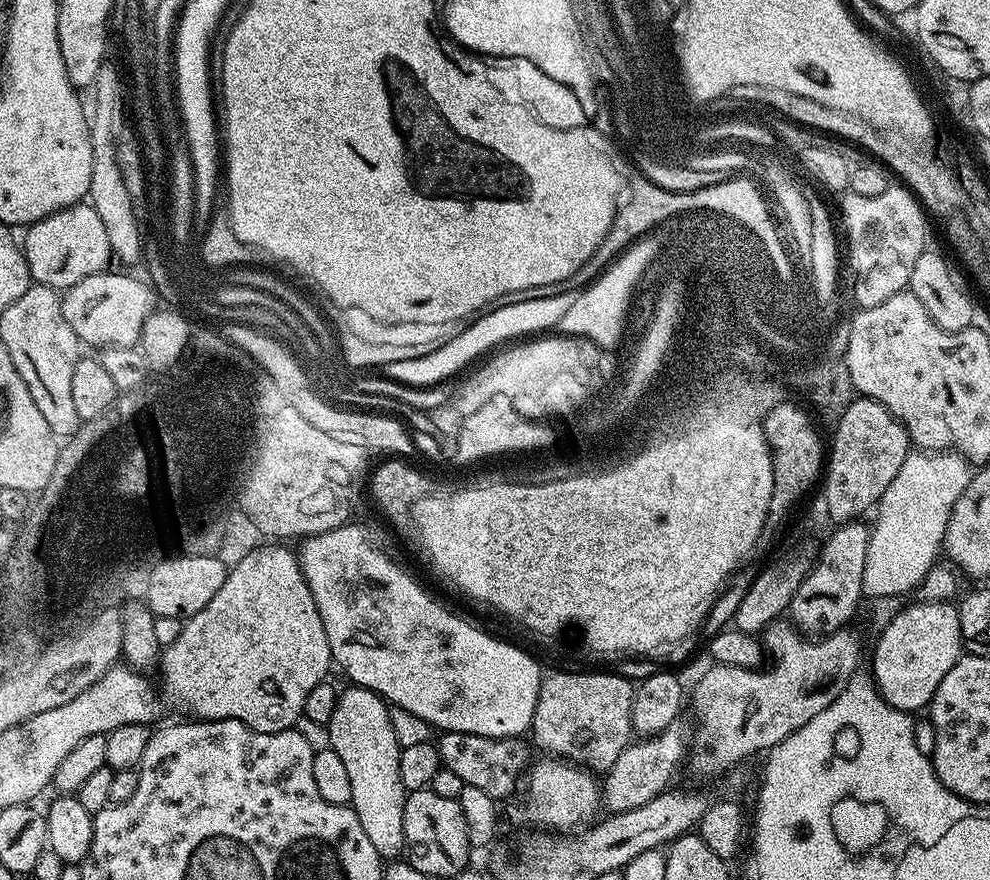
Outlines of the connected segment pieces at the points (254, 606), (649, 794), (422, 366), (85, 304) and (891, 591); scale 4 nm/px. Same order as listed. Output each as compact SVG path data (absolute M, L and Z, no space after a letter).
M264 542L258 548L251 550L242 561L229 567L228 577L222 590L218 590L218 594L214 594L214 598L210 598L210 602L206 602L206 606L198 610L198 614L187 617L179 625L177 636L163 645L158 661L160 680L164 683L165 698L178 711L189 712L189 717L198 720L237 720L259 732L281 732L295 725L296 719L304 711L310 690L314 690L314 686L325 683L327 676L324 675L327 674L328 667L331 669L334 664L330 642L326 638L326 626L322 626L318 606L310 594L310 586L304 577L304 570L300 566L297 553L292 553L288 548L291 547L280 542Z
M677 718L670 727L661 732L640 738L629 743L627 748L618 754L614 766L610 766L602 776L602 804L609 813L615 814L646 806L659 792L665 791L676 776L680 763L685 763L694 740L694 728L684 718Z
M568 292L566 294L554 294L554 298L537 298L528 302L514 302L512 304L501 303L499 306L477 315L471 321L473 324L469 328L464 328L461 332L459 329L453 335L452 340L446 342L446 346L442 346L422 358L410 358L409 360L389 359L385 363L388 365L384 368L385 374L388 375L386 377L389 381L396 381L402 385L412 385L413 388L440 386L447 376L462 371L471 360L477 359L476 361L479 361L484 356L482 354L487 348L492 350L497 346L507 345L517 338L528 338L533 334L544 334L555 329L559 325L562 314L566 314L566 310L570 310L572 298L573 293Z
M112 271L95 272L90 278L82 278L82 282L63 293L60 301L62 314L66 314L66 322L70 322L70 330L74 330L81 345L93 344L96 350L135 345L146 318L154 310L153 289L143 279L135 280Z
M909 451L894 482L886 486L886 494L882 494L874 509L876 525L873 523L868 533L866 570L862 570L865 597L873 596L882 602L919 589L941 555L954 502L962 498L962 490L966 490L972 480L973 471L973 465L959 452Z

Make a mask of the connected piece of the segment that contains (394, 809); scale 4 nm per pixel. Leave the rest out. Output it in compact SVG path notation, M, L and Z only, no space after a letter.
M348 686L337 695L334 715L327 725L330 748L342 758L350 777L350 806L358 814L358 822L362 822L362 830L366 830L370 842L374 842L374 850L378 850L382 858L399 857L396 855L399 852L401 855L406 848L402 830L406 793L398 774L401 747L394 734L389 705L377 692Z

